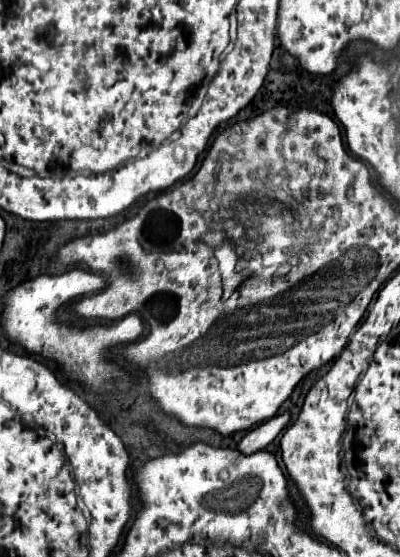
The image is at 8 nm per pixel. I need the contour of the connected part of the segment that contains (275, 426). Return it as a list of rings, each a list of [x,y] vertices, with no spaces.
[[[277,414],[277,416],[273,416],[271,420],[255,426],[255,428],[251,428],[251,430],[239,440],[237,450],[239,450],[241,454],[253,454],[253,452],[257,452],[257,450],[263,450],[263,448],[285,428],[287,422],[289,422],[289,414]]]

